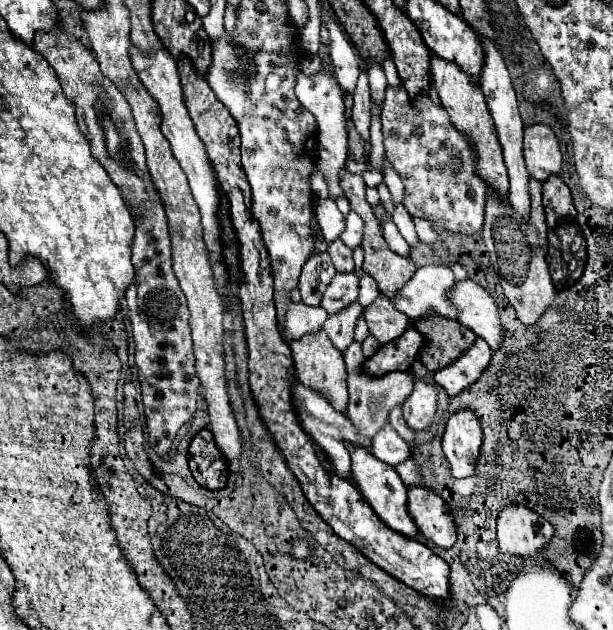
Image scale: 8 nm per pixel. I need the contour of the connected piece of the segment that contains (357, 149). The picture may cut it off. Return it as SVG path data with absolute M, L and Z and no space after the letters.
M348 118L348 122L346 122L346 130L348 130L348 154L350 154L350 158L366 160L366 150L364 150L362 136L358 134L352 118Z

